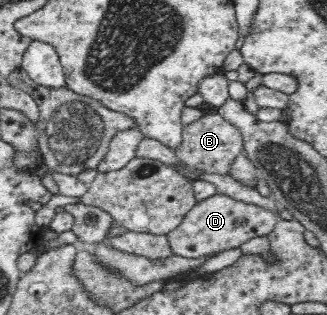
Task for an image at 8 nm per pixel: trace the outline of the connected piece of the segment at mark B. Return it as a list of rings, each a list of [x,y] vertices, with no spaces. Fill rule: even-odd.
[[[209,113],[203,115],[203,117],[199,119],[199,121],[193,121],[191,125],[184,125],[184,130],[182,131],[182,141],[181,143],[179,143],[179,146],[173,149],[174,155],[177,157],[177,161],[180,161],[180,167],[177,166],[169,166],[169,167],[174,167],[175,171],[178,171],[178,173],[180,173],[180,175],[183,176],[183,178],[185,178],[185,180],[189,182],[199,181],[201,173],[209,173],[209,174],[218,173],[218,175],[233,176],[234,170],[232,169],[232,165],[235,159],[237,159],[237,157],[239,157],[240,154],[244,153],[243,149],[244,149],[243,137],[241,136],[241,134],[239,134],[239,131],[237,131],[236,127],[231,126],[231,124],[229,124],[227,121],[224,121],[224,118],[219,113]]]

